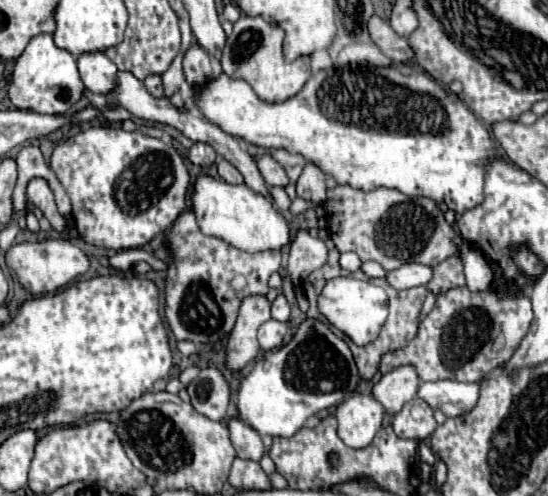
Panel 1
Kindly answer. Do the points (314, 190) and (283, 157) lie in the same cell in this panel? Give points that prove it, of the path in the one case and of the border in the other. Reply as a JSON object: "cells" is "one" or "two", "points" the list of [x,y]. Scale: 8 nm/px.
{"cells":"two","points":[[296,183],[299,179],[299,176],[302,174],[303,168],[306,166],[307,163]]}

